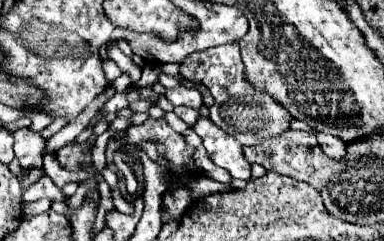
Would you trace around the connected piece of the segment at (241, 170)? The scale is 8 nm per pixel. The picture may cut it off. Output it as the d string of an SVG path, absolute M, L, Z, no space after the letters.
M199 117L193 129L203 139L203 145L215 165L229 171L233 179L251 181L251 163L245 159L243 147L231 135L215 127L207 117Z

